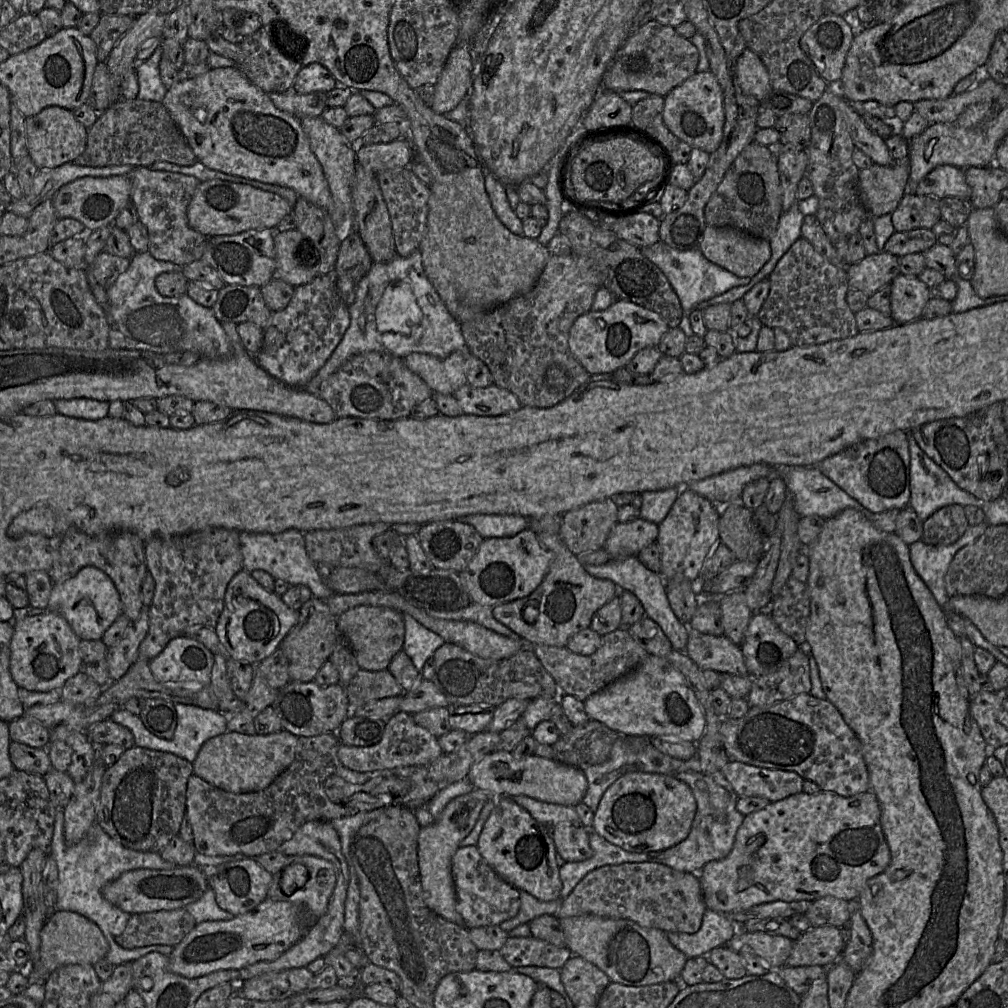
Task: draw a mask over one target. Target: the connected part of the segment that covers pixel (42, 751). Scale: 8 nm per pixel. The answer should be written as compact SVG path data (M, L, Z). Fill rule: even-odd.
M11 741L9 757L16 770L45 777L51 769L47 748L33 748L23 743Z

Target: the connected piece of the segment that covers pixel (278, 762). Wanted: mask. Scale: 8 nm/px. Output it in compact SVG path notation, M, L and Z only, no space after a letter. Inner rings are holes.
M281 729L271 734L226 731L203 743L193 761L193 774L209 784L231 793L265 789L293 761L298 737Z

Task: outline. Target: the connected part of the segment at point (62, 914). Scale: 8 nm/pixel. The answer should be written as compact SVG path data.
M53 911L41 930L40 958L31 964L31 981L45 982L57 968L68 964L91 964L105 958L109 944L96 923L72 911Z

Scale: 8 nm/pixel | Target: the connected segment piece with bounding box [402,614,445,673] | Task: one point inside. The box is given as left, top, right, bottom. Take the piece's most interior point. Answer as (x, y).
(420, 643)

